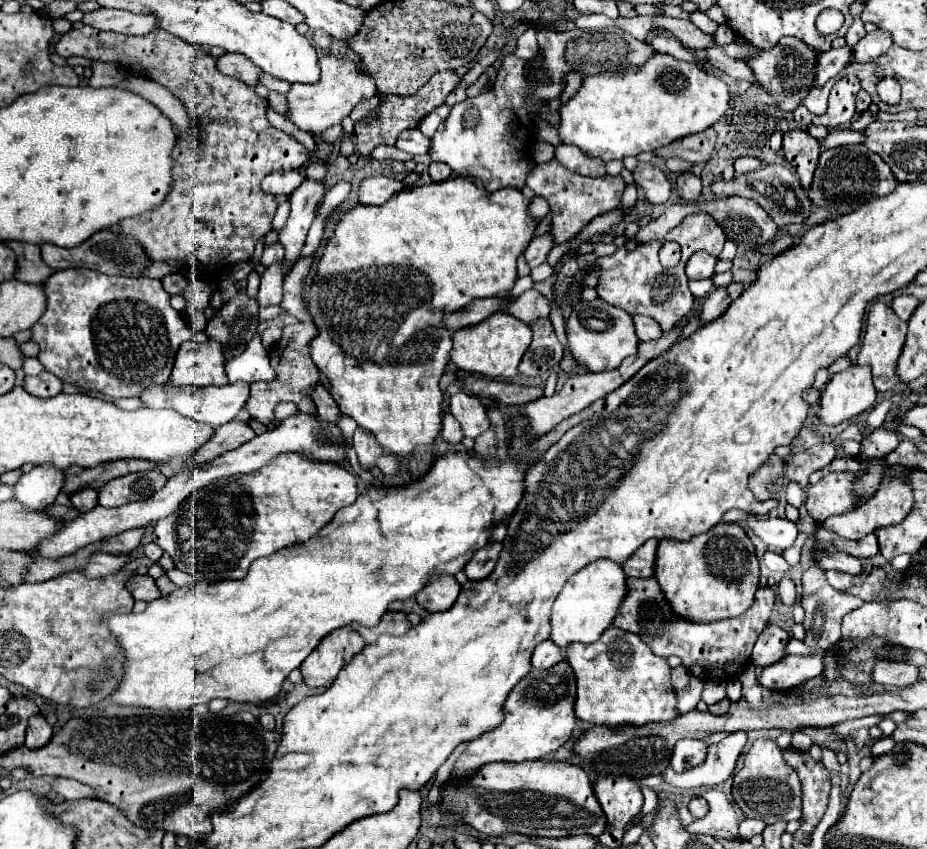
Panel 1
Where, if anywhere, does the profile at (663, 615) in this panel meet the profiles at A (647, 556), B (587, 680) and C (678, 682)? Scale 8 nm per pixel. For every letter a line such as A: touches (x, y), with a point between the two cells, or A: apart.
A: touches (639, 577)
B: touches (641, 639)
C: touches (687, 669)

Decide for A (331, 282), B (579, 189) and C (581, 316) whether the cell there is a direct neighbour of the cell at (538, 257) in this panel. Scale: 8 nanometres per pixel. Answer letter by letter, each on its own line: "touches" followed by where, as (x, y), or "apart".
A: touches (527, 246)
B: touches (552, 237)
C: apart

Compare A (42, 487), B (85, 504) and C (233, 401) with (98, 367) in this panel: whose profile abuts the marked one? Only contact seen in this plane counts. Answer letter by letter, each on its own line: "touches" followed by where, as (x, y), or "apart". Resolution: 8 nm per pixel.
A: apart
B: apart
C: touches (153, 384)

